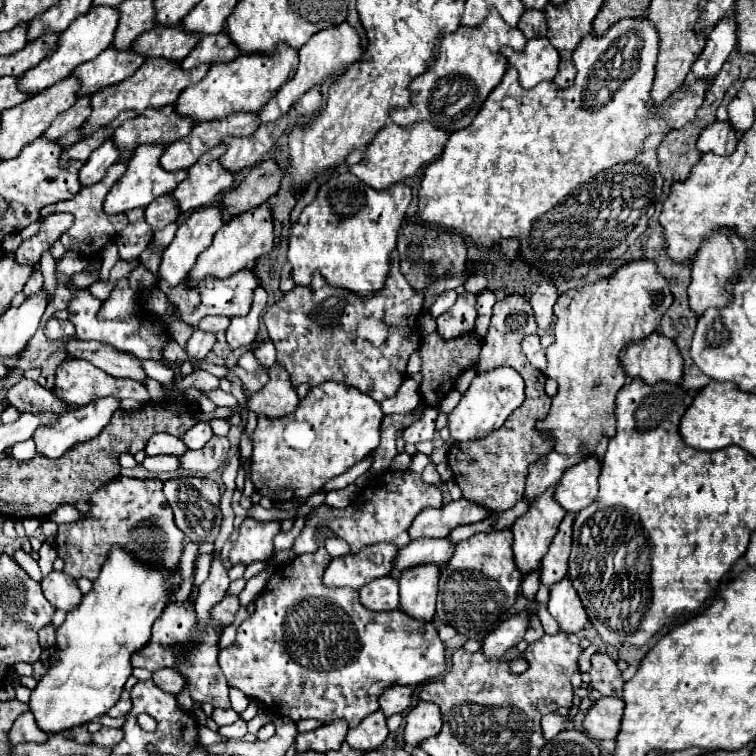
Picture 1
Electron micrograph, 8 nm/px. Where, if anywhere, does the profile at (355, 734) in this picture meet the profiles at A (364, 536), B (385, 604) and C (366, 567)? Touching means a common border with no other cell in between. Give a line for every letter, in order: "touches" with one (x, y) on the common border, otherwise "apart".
A: apart
B: apart
C: apart

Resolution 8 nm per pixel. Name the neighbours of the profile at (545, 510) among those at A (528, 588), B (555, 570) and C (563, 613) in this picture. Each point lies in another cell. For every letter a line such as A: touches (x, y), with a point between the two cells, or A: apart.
A: touches (531, 569)
B: touches (552, 540)
C: apart

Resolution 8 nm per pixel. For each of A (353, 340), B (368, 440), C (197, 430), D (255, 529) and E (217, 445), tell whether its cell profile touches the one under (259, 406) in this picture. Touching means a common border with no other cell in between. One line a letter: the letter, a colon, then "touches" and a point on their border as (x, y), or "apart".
A: touches (288, 373)
B: touches (282, 415)
C: apart
D: apart
E: apart

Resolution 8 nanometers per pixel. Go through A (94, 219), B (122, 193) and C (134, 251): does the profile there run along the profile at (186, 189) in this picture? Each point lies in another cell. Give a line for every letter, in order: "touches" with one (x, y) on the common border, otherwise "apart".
A: apart
B: touches (180, 181)
C: apart

